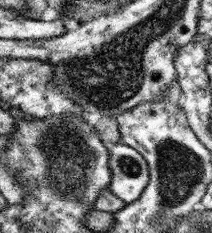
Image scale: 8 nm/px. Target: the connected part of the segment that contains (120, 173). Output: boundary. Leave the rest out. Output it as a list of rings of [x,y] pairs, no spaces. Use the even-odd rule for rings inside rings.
[[[118,142],[109,150],[109,167],[112,173],[107,186],[109,191],[126,203],[138,200],[149,181],[149,166],[144,157],[131,146]]]

